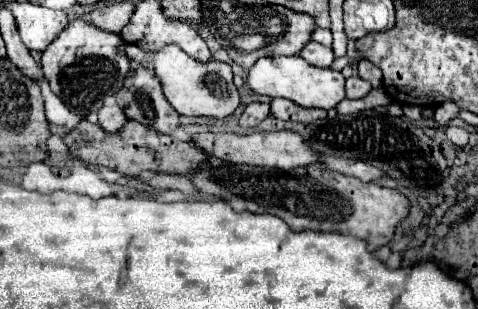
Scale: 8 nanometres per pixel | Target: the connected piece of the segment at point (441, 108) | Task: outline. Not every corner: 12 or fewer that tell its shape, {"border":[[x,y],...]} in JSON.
{"border":[[452,101],[436,106],[434,120],[446,126],[458,116]]}

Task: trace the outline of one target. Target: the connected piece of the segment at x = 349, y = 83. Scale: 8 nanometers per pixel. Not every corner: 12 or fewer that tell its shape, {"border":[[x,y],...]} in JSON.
{"border":[[360,76],[346,80],[346,98],[364,98],[372,84]]}

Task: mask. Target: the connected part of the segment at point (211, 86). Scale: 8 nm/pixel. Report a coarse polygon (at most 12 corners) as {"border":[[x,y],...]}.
{"border":[[170,44],[126,56],[150,62],[182,116],[226,118],[240,106],[232,70]]}

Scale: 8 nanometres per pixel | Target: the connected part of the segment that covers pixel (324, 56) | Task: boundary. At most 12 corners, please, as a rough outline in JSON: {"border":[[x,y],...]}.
{"border":[[308,42],[298,56],[318,68],[328,68],[334,60],[332,48]]}

